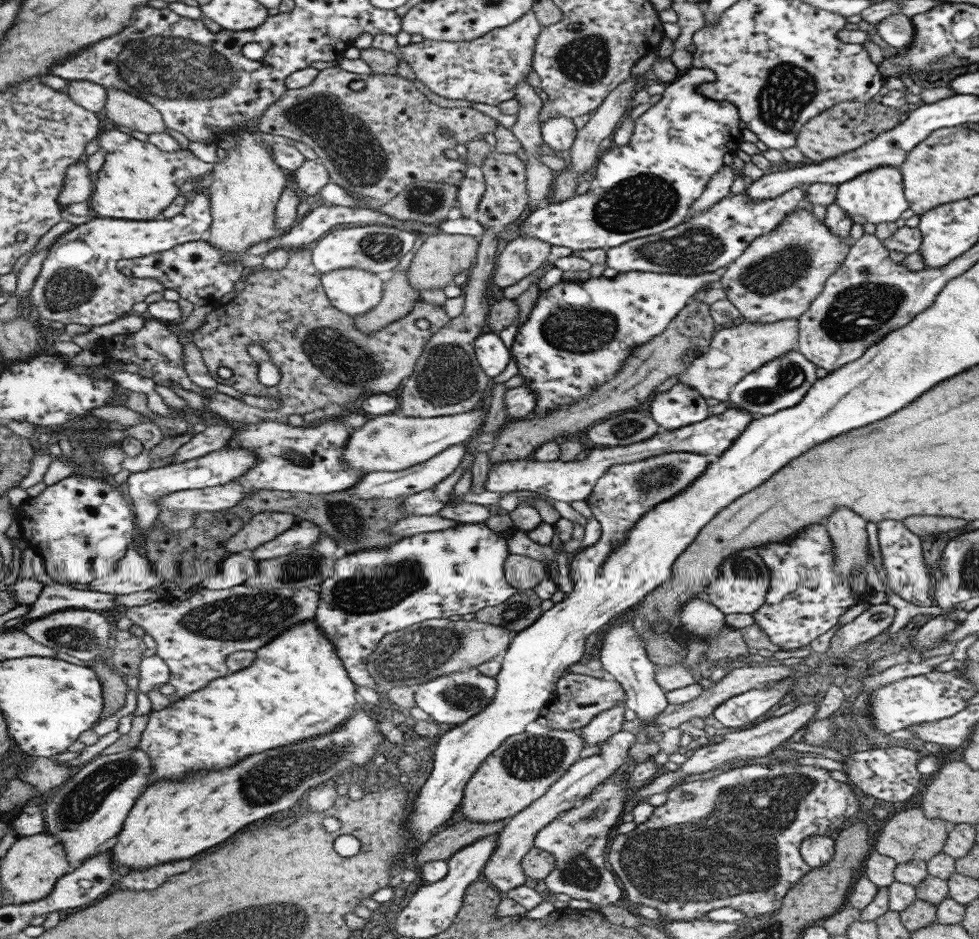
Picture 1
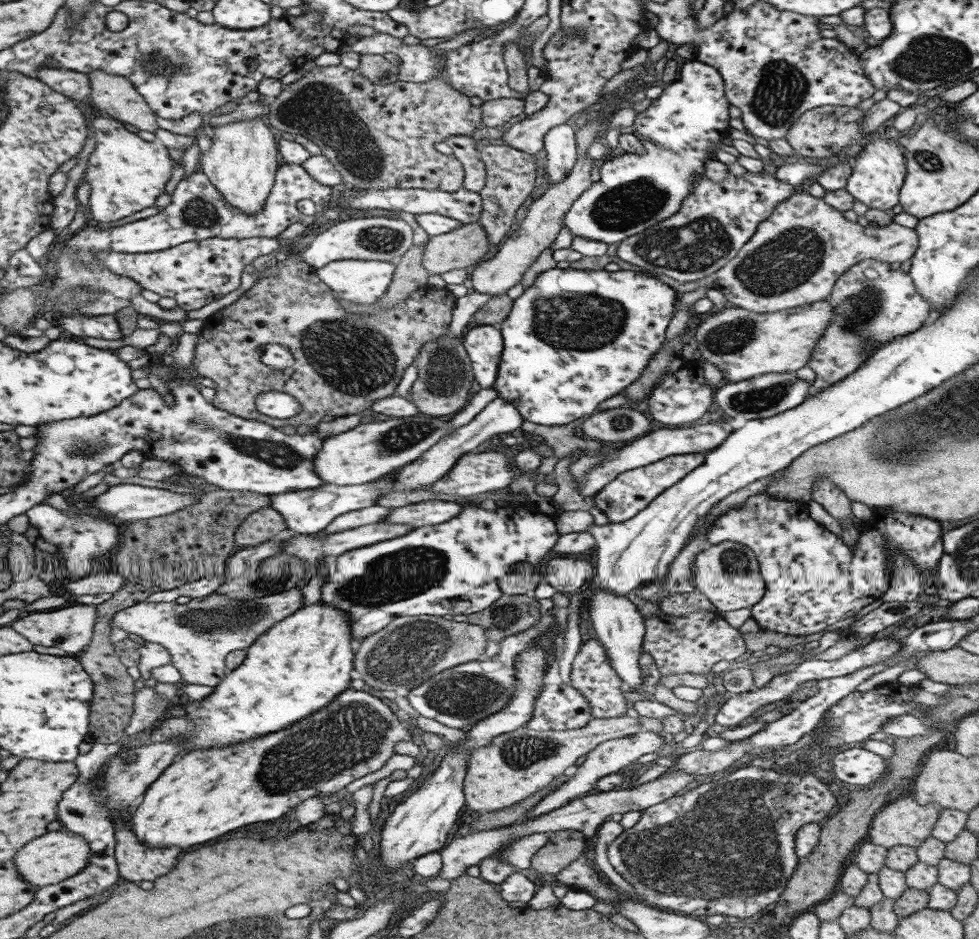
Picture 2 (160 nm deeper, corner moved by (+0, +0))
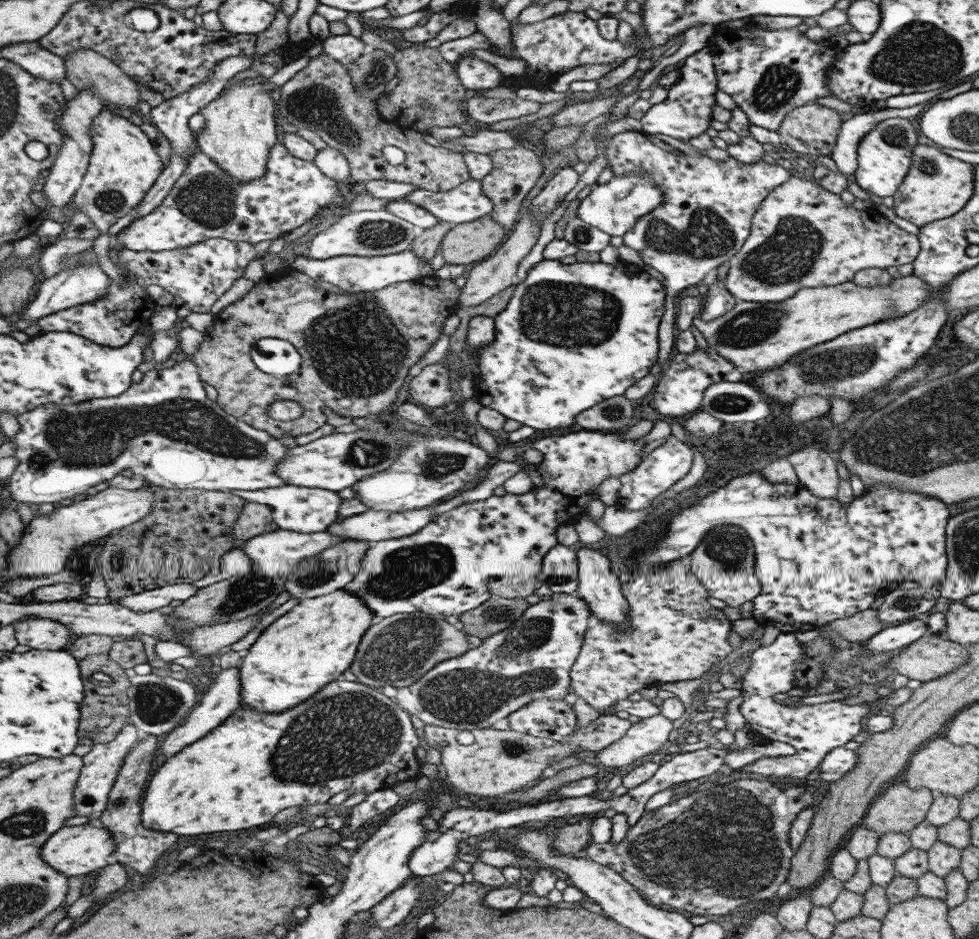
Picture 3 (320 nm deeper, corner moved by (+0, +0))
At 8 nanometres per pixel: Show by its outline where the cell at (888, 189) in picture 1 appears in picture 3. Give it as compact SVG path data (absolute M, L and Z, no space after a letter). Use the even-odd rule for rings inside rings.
M887 118L868 130L867 134L864 134L857 143L856 169L851 181L855 182L861 190L871 192L875 196L881 198L892 196L907 175L912 148L918 144L913 126L912 120Z

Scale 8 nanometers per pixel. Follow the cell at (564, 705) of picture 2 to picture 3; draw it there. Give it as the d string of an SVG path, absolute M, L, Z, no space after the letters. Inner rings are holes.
M538 698L507 715L509 730L561 740L575 728L575 714L563 699Z

